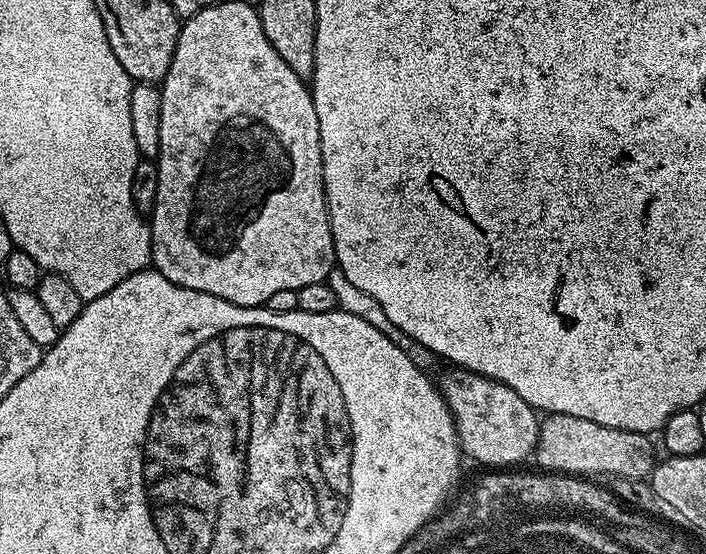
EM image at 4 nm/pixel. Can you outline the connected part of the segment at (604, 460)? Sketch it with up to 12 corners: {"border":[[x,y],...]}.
{"border":[[574,414],[540,420],[534,460],[585,478],[651,477],[647,435]]}

